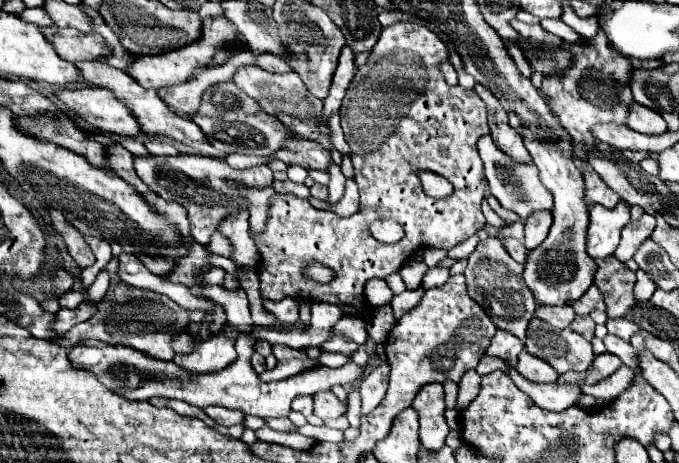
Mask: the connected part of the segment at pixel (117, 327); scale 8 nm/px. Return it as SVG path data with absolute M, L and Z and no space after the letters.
M112 254L112 260L106 264L106 270L110 274L110 288L106 296L98 302L98 312L74 326L68 334L64 334L64 340L60 344L64 346L74 346L76 342L82 342L86 338L102 340L102 342L112 342L112 344L126 344L136 350L148 352L150 356L162 358L162 360L172 360L174 350L172 350L172 332L168 334L168 324L176 324L176 328L186 328L188 326L188 310L172 302L168 296L152 292L152 290L140 290L130 284L124 284L118 278L118 256Z

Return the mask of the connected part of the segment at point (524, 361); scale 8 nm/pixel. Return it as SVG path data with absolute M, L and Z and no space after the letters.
M526 350L520 352L516 370L524 378L528 378L532 382L556 382L558 380L558 374L556 374L556 370L550 364L544 364L544 360L528 354Z

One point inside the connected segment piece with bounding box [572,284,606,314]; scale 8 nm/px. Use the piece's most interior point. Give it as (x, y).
(591, 300)

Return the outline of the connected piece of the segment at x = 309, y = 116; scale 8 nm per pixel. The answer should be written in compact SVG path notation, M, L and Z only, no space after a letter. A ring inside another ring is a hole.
M244 66L236 72L234 82L238 84L238 88L242 92L246 92L248 96L252 96L264 112L276 116L280 122L284 122L290 130L294 130L296 134L300 134L302 138L308 140L318 140L326 150L332 150L332 142L330 142L330 126L326 122L318 120L318 114L324 108L324 102L316 96L312 96L306 88L306 84L300 80L300 76L296 72L288 72L288 74L270 74L258 66Z

